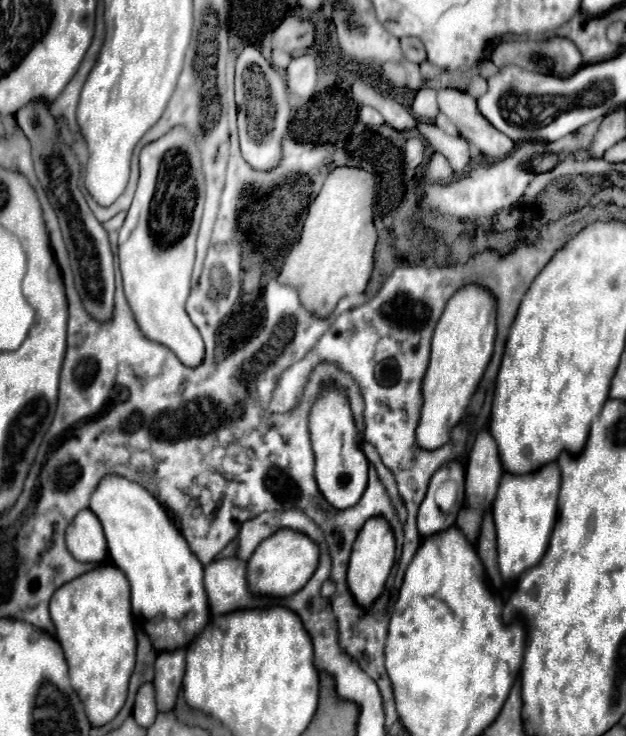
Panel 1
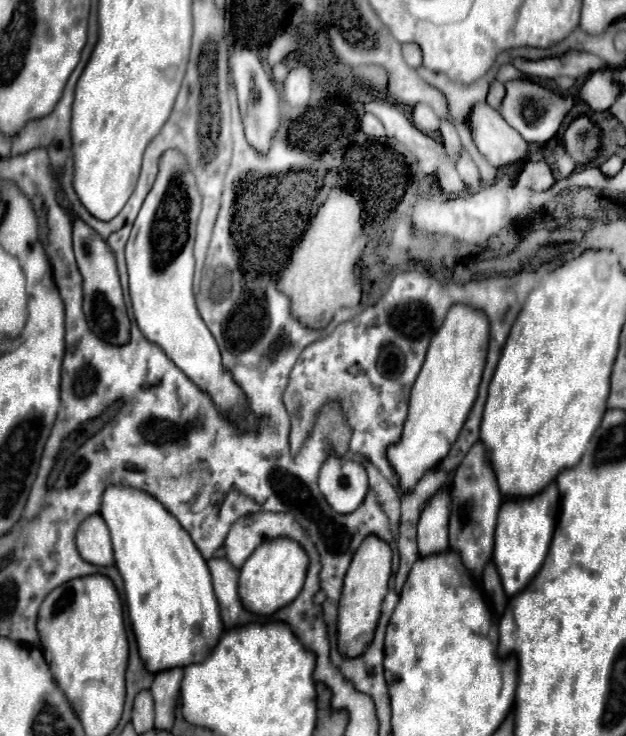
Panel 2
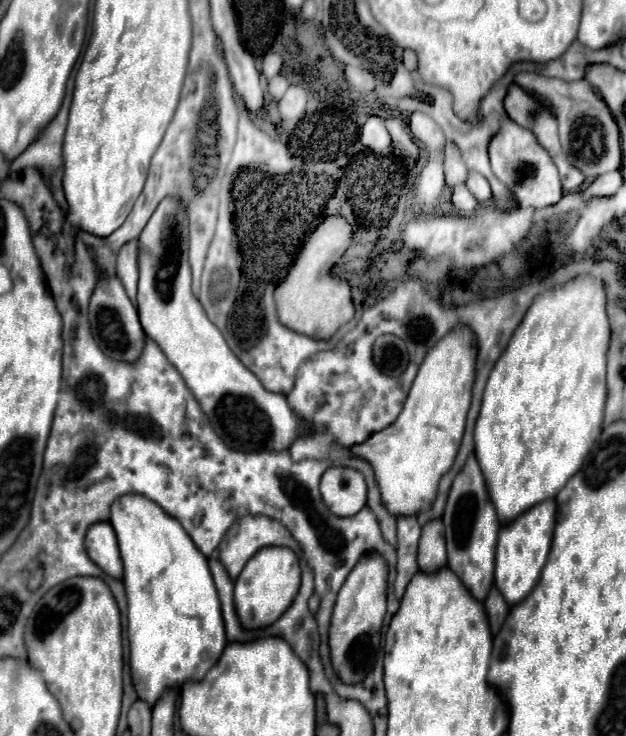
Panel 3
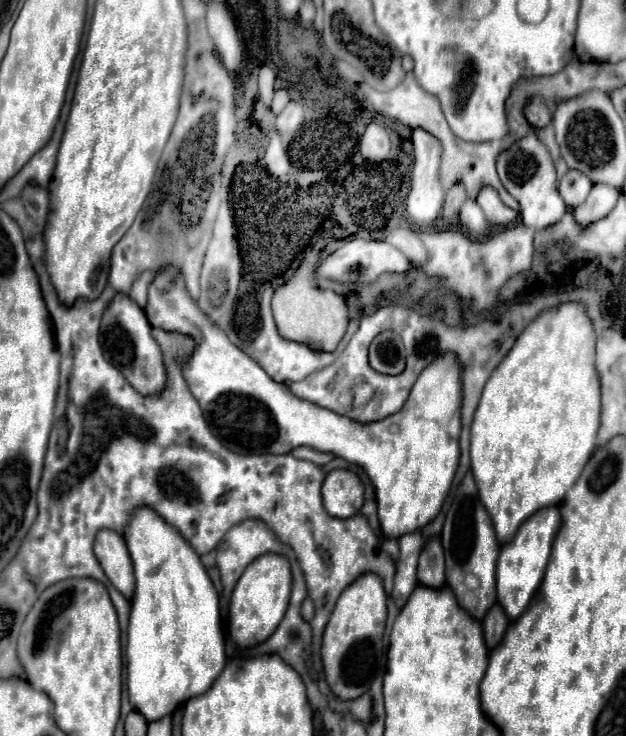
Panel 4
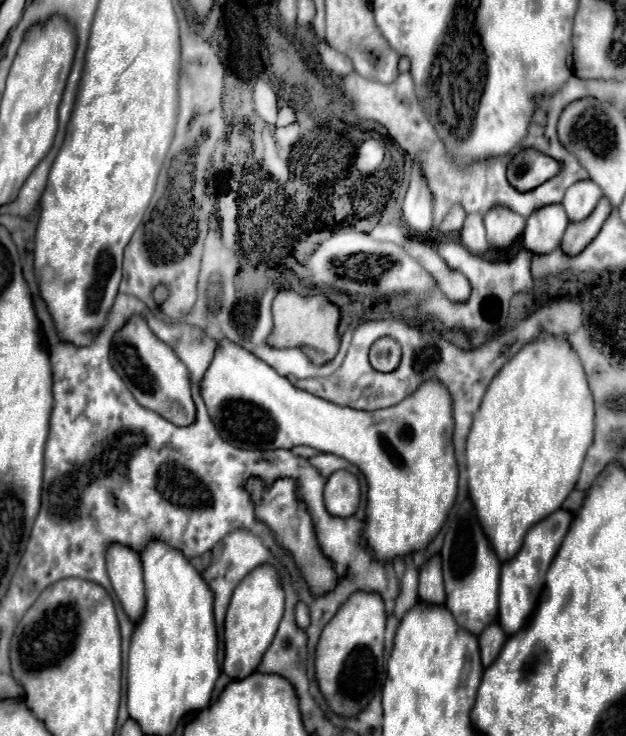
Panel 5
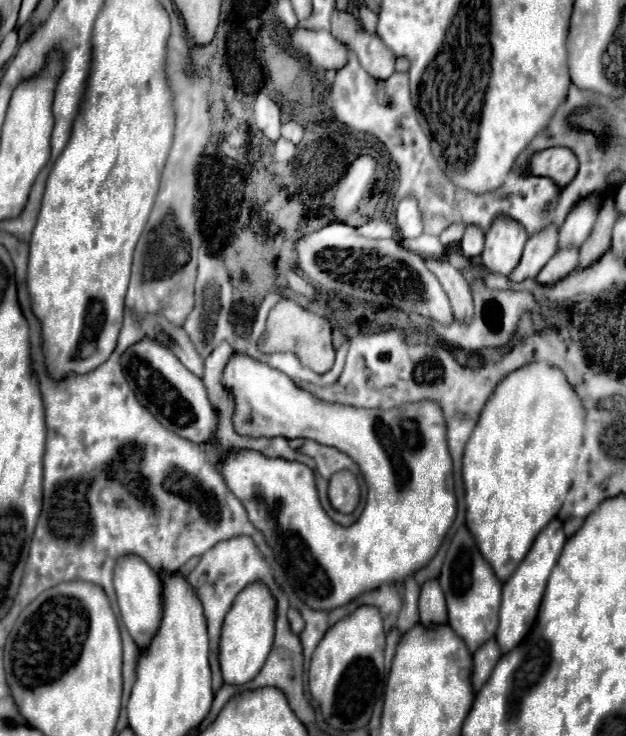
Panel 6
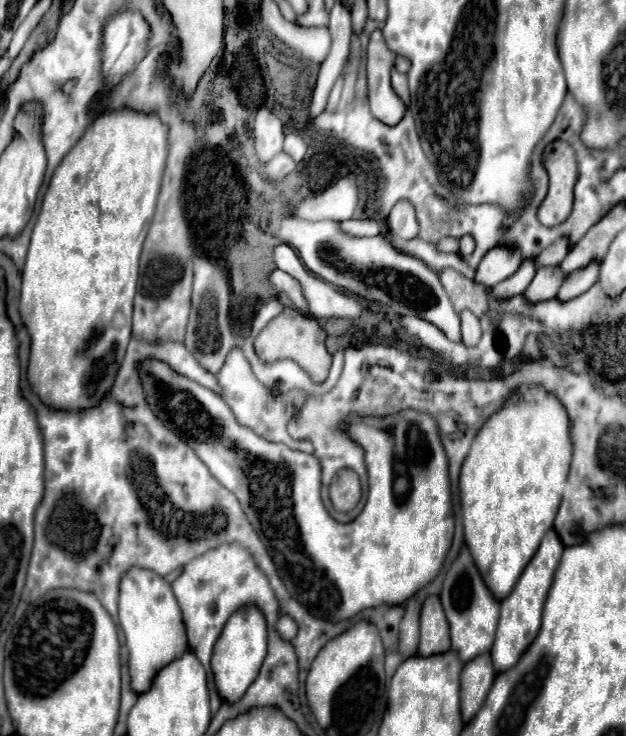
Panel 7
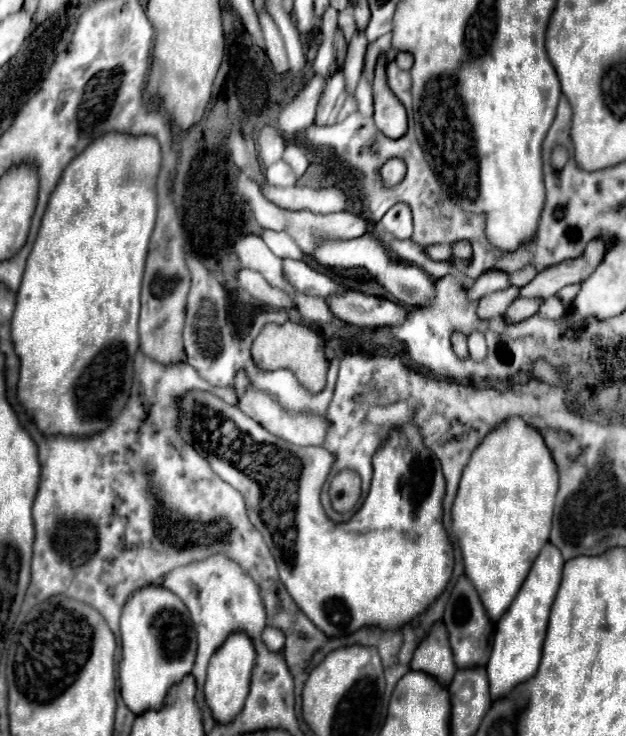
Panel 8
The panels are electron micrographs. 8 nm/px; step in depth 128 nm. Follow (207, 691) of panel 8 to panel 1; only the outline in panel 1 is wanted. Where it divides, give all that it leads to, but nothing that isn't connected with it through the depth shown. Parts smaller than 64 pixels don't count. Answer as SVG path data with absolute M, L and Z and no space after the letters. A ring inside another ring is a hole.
M290 528L278 530L268 540L260 542L252 558L248 560L248 584L252 584L252 592L256 594L290 596L292 592L300 590L316 572L318 558L320 558L320 550L316 542L312 542L308 536Z

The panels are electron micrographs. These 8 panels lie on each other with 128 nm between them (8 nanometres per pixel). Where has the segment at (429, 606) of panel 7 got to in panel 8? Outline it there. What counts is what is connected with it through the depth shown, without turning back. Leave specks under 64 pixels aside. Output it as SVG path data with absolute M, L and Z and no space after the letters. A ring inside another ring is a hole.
M436 622L428 632L428 636L418 644L414 658L410 662L410 668L436 676L440 684L452 682L454 672L458 668L456 664L452 668L452 648L448 644L448 630L442 622Z

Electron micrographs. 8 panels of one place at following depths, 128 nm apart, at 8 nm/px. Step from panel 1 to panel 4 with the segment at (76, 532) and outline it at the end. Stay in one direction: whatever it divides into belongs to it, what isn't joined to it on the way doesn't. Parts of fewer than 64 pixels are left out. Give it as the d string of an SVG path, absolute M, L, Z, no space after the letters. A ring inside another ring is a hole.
M108 528L98 530L94 540L94 556L98 558L104 574L114 584L114 588L130 600L134 592L134 578L132 560L130 554L126 552L124 538Z

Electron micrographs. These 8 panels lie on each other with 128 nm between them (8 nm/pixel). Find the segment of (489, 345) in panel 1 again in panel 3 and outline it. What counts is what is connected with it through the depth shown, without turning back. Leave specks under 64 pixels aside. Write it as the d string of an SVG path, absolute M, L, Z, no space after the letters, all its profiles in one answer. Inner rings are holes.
M468 326L452 328L428 350L398 420L352 448L356 456L362 456L374 466L382 502L390 514L412 516L428 508L436 498L438 480L450 470L462 442L476 378L476 352L474 332Z

